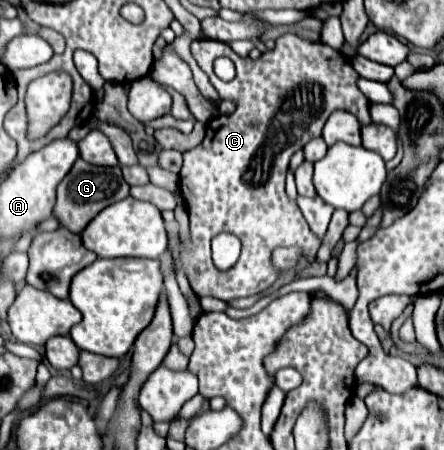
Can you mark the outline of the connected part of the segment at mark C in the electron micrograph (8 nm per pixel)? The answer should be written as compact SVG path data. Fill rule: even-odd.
M294 34L280 36L276 40L276 48L262 54L260 60L240 58L232 48L218 40L194 40L190 44L190 52L198 66L208 74L212 86L218 90L222 100L234 100L238 104L238 110L230 116L216 116L210 126L206 126L206 138L198 148L192 148L184 152L184 166L180 172L180 194L184 196L188 204L188 216L190 216L190 244L182 244L180 248L180 260L182 270L186 272L186 278L190 282L190 288L202 298L212 296L218 300L230 300L230 298L242 298L242 296L254 296L276 280L276 270L270 264L270 252L276 246L300 246L302 258L296 265L296 273L308 268L315 261L321 242L310 230L304 216L300 216L300 208L292 204L292 200L286 196L284 190L284 176L290 162L290 156L304 148L308 140L314 136L320 136L322 126L326 124L328 116L334 110L348 110L360 120L360 90L356 86L358 74L352 68L350 60L344 58L338 50L332 50L330 46L322 42L306 42ZM218 56L226 56L236 66L236 78L232 82L222 82L214 70L212 62ZM230 232L240 238L242 242L242 254L240 260L230 270L218 270L212 262L210 252L210 240L220 234Z

